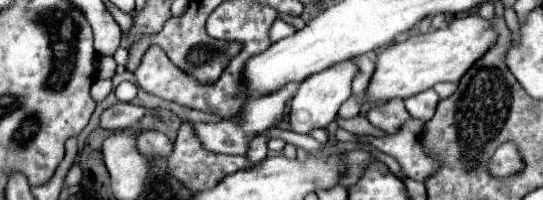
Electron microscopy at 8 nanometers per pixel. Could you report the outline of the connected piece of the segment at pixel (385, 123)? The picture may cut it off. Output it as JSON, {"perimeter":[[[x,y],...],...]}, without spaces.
{"perimeter":[[[388,101],[388,105],[378,105],[378,107],[372,107],[368,111],[368,121],[382,129],[384,133],[396,133],[400,131],[410,119],[410,115],[406,113],[406,107],[404,107],[404,101]]]}

